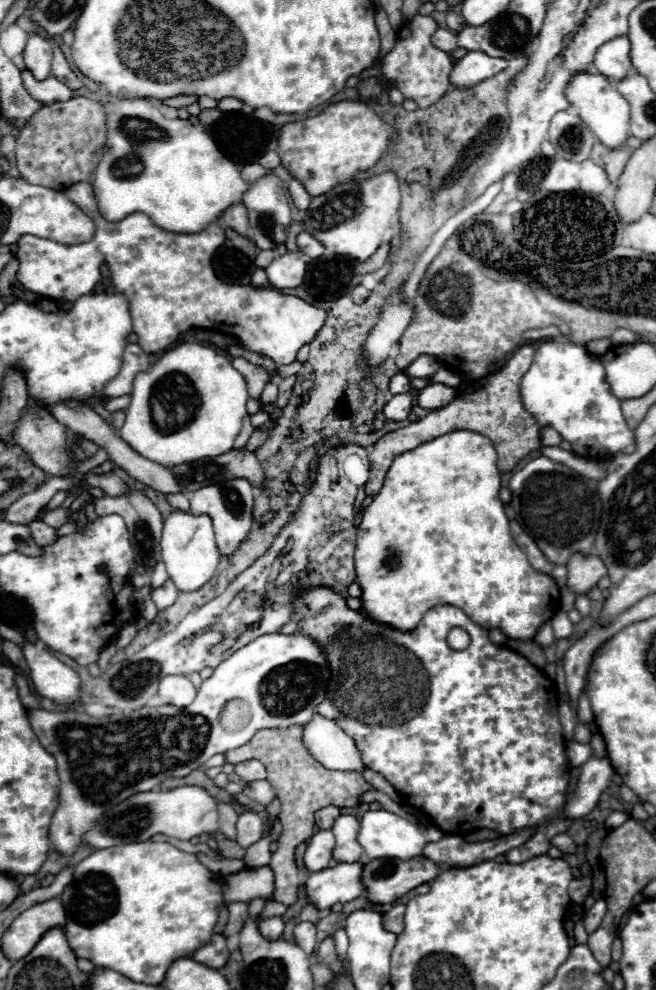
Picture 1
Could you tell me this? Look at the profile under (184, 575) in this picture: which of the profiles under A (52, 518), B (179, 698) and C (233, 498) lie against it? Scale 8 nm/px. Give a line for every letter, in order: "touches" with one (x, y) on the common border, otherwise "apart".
A: apart
B: apart
C: touches (212, 528)

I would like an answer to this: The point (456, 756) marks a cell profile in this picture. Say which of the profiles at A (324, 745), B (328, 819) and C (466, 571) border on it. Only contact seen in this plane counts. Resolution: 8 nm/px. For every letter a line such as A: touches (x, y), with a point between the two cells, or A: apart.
A: touches (347, 735)
B: apart
C: touches (423, 616)

